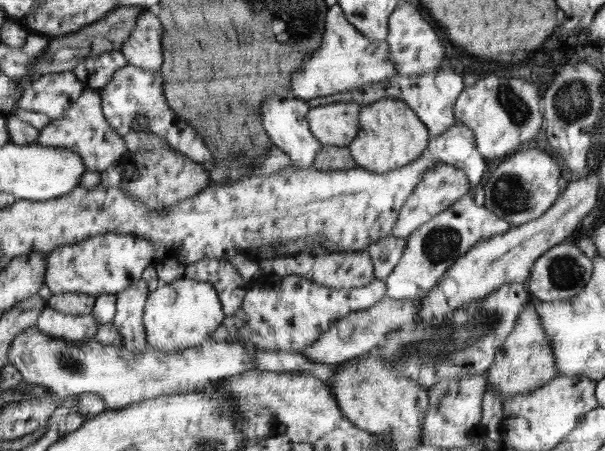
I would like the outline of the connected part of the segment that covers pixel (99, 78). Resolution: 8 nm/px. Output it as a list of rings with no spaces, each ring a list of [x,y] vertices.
[[[112,50],[99,57],[85,58],[77,64],[73,72],[82,82],[84,90],[92,88],[101,94],[106,84],[114,80],[112,76],[116,76],[116,72],[127,64],[127,60],[120,51]]]

